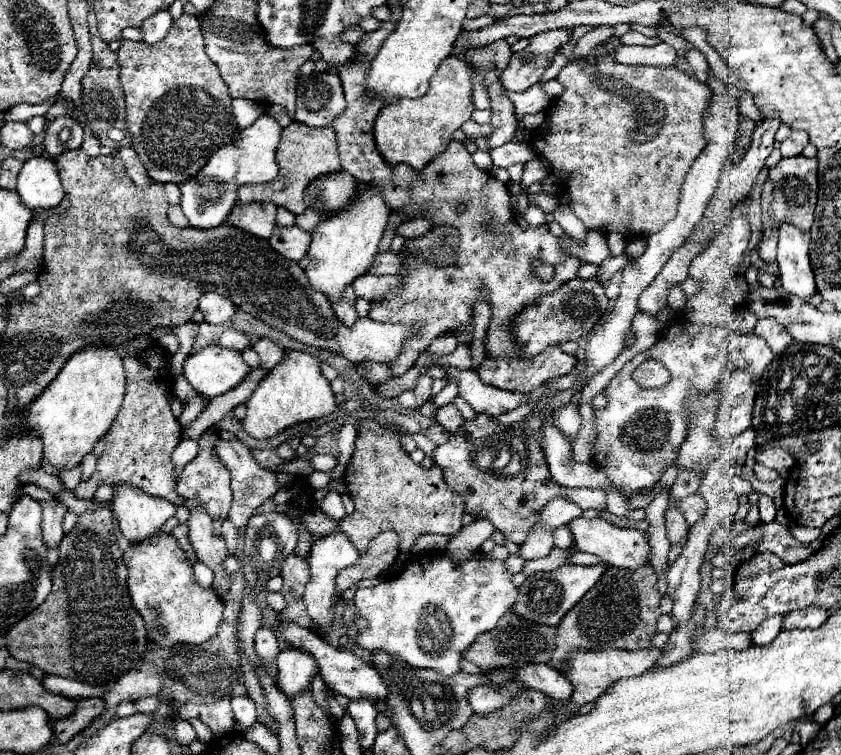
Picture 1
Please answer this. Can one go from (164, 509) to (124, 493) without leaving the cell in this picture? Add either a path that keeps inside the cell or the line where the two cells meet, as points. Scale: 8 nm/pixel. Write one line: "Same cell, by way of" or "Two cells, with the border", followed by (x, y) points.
Same cell, by way of (149, 505)

